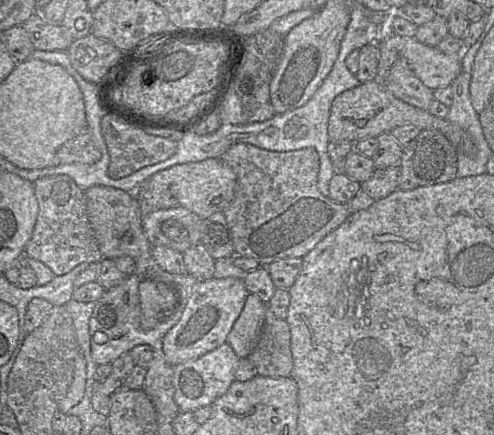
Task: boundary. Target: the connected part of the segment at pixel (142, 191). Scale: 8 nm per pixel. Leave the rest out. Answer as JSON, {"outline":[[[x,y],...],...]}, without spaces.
{"outline":[[[209,158],[200,162],[177,164],[161,170],[133,192],[141,204],[155,210],[182,207],[206,219],[215,212],[223,212],[233,200],[237,176],[221,158]]]}

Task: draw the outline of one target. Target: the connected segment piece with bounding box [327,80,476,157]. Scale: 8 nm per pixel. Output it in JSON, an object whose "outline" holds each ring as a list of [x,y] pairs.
{"outline":[[[370,81],[339,94],[332,102],[328,121],[328,137],[330,142],[348,141],[353,144],[367,138],[377,138],[389,133],[394,128],[412,124],[421,130],[433,129],[442,133],[455,147],[457,154],[468,157],[476,155],[476,145],[471,136],[459,125],[446,118],[432,115],[428,110],[414,107],[396,98],[385,85],[378,81]]]}

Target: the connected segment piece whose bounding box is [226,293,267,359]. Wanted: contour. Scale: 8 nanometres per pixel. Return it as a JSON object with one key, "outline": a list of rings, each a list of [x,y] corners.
{"outline":[[[248,293],[244,307],[226,337],[226,343],[240,359],[247,358],[254,349],[263,328],[266,309],[267,304]]]}

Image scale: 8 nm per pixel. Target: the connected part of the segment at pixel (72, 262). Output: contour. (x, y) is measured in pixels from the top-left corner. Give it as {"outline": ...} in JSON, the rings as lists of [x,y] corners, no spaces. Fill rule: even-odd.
{"outline":[[[63,174],[38,178],[33,185],[38,215],[24,256],[42,262],[54,276],[65,275],[84,262],[100,262],[103,256],[88,221],[84,191],[71,177]]]}

